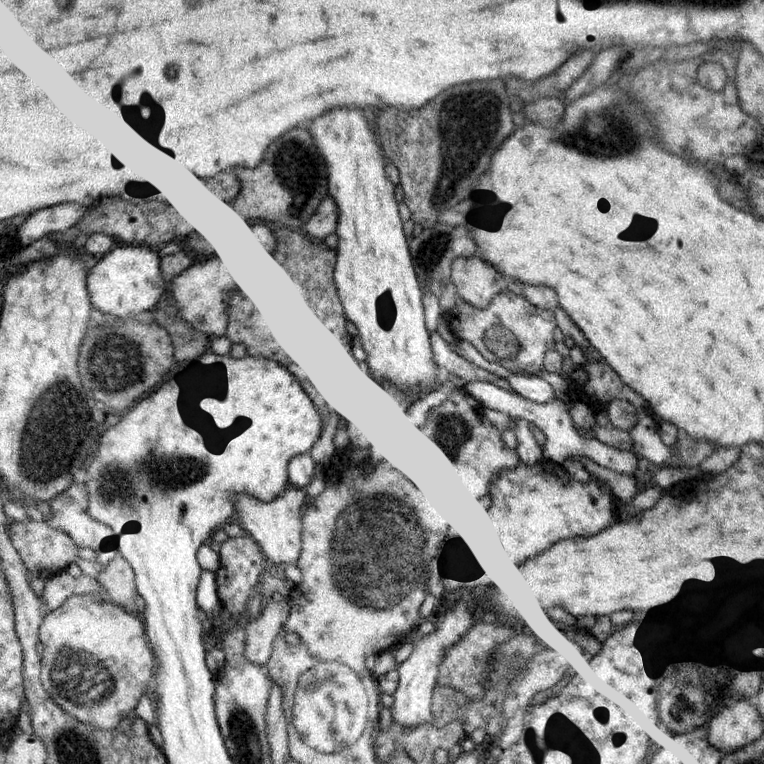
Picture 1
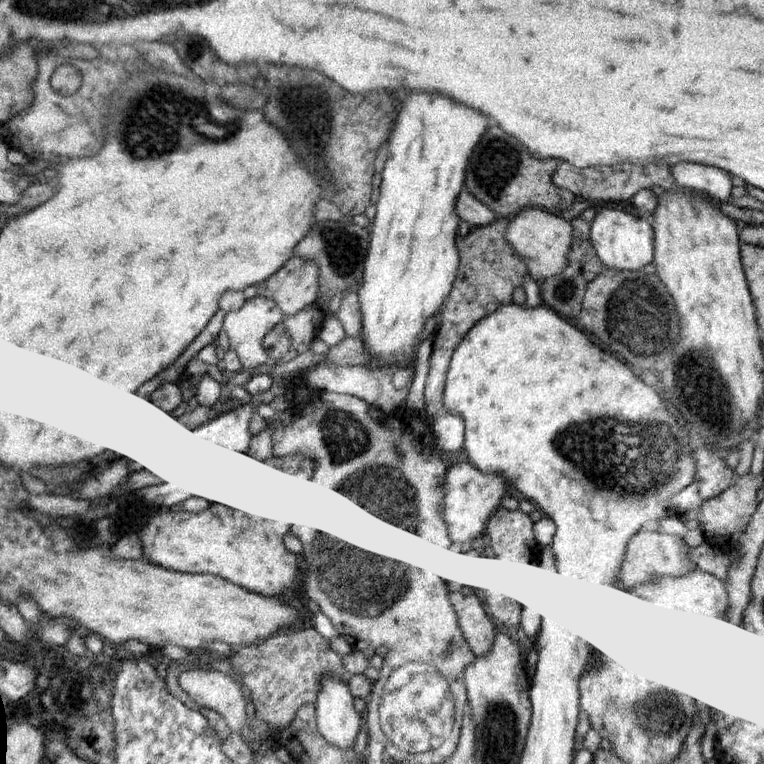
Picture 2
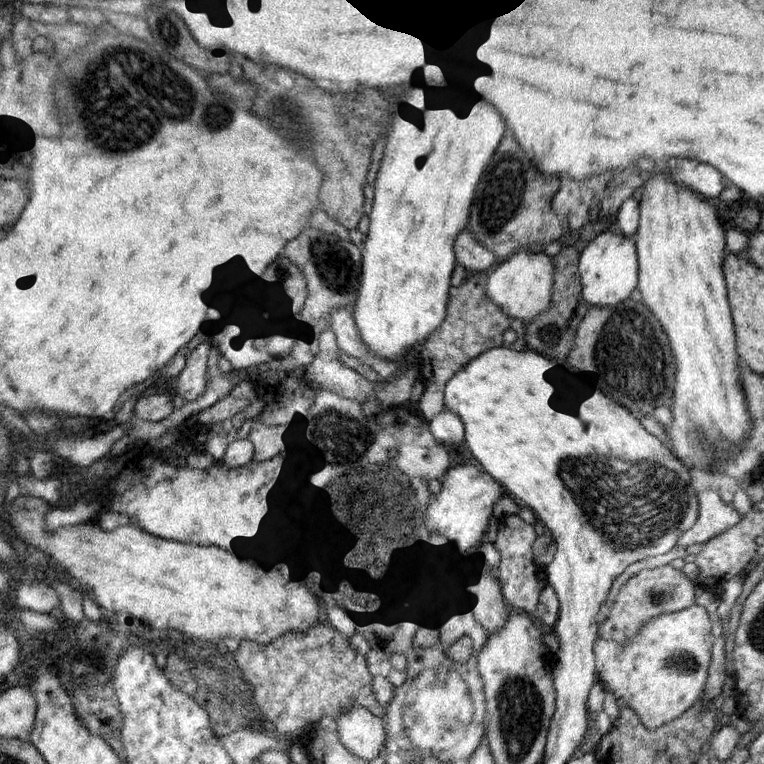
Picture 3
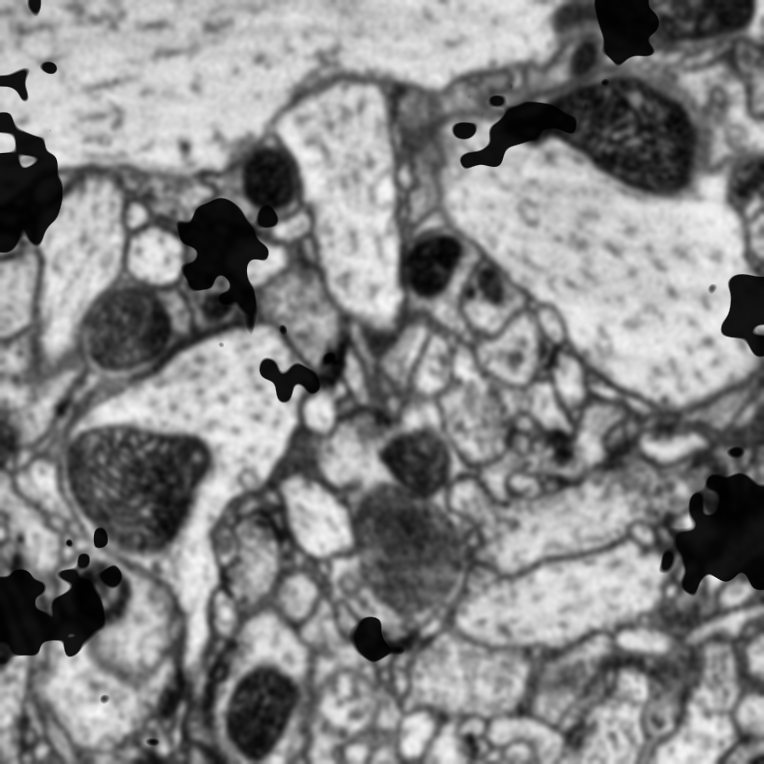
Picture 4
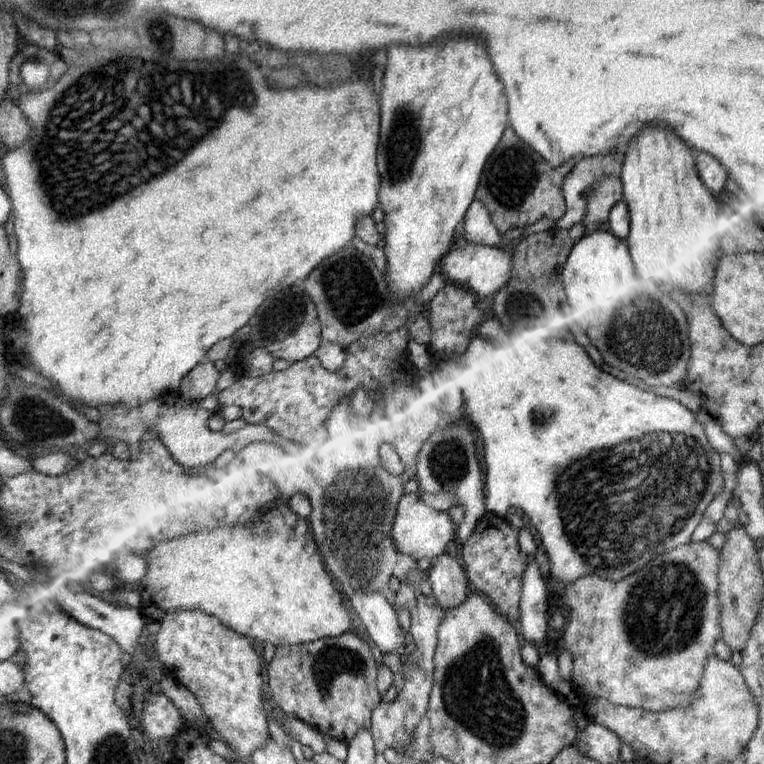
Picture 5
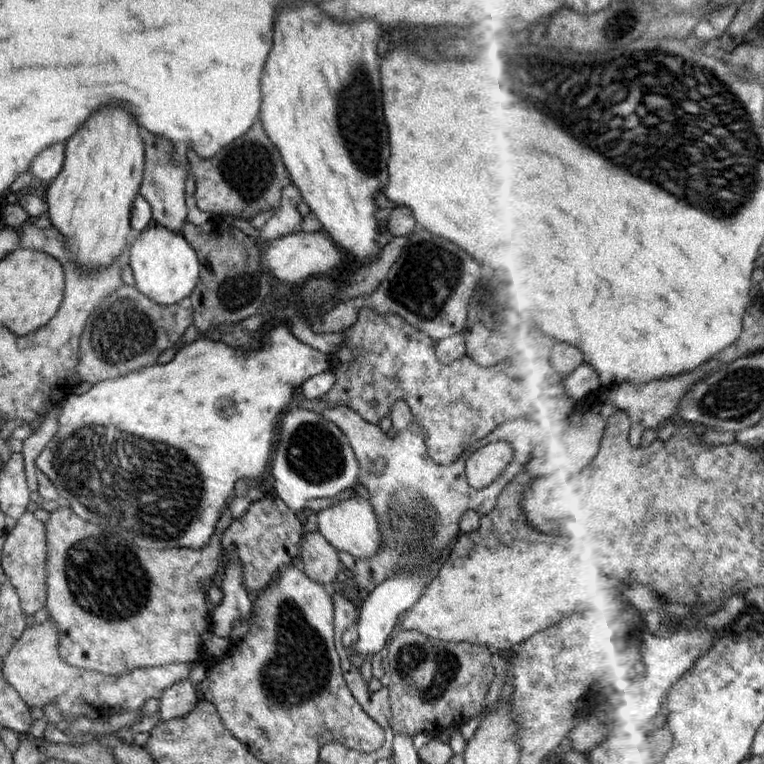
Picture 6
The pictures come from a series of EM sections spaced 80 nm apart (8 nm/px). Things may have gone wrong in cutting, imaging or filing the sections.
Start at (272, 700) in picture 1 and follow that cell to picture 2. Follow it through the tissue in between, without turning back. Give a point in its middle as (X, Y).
(463, 761)

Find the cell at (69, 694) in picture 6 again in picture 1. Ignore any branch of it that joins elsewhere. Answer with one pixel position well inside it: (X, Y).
(95, 662)

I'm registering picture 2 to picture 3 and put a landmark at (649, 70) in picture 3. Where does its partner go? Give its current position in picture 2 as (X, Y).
(655, 80)

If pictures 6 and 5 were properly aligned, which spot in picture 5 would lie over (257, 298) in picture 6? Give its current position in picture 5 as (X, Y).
(502, 311)

